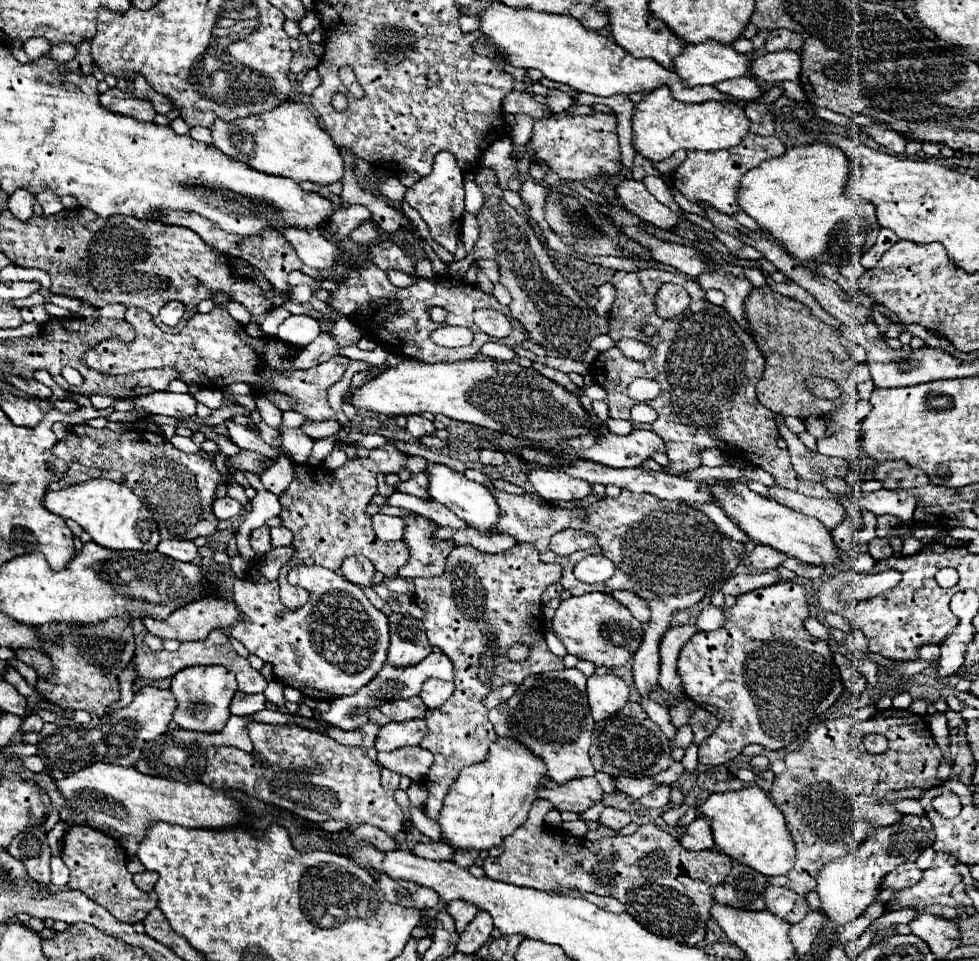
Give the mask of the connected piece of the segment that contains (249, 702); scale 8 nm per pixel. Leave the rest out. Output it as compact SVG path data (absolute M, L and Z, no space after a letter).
M236 691L230 703L232 715L252 715L256 711L262 711L266 707L266 697L262 693L258 695L246 695L242 691Z

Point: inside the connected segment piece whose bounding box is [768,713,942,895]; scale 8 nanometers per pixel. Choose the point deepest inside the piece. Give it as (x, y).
(831, 762)

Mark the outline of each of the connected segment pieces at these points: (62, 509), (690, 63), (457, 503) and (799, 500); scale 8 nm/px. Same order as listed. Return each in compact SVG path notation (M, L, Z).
M98 477L60 491L48 491L44 497L44 507L60 517L74 519L82 529L90 533L92 541L108 549L154 551L160 543L160 531L152 511L142 501L138 501L138 497L126 485L110 479Z
M708 41L700 45L688 45L684 53L674 59L674 71L682 77L684 85L716 85L726 79L750 77L750 55L738 53L732 45Z
M430 465L428 473L430 473L428 491L434 501L446 505L452 513L456 513L472 529L478 529L480 533L490 533L490 527L494 527L494 523L498 521L498 503L484 485L478 485L478 483L466 479L464 475L460 475L458 471L454 471L446 465Z
M772 485L768 497L790 507L790 509L796 509L798 513L804 513L808 517L818 519L826 529L834 529L844 517L844 507L836 499L806 497L798 491L790 491L790 489L784 489L780 485Z

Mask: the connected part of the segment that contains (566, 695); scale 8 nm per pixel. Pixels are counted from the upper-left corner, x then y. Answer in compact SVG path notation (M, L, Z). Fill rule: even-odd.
M578 669L528 675L510 699L490 711L490 723L500 737L510 737L540 757L550 779L556 783L562 785L574 777L594 775L594 767L588 757L594 719L588 707L586 677Z

